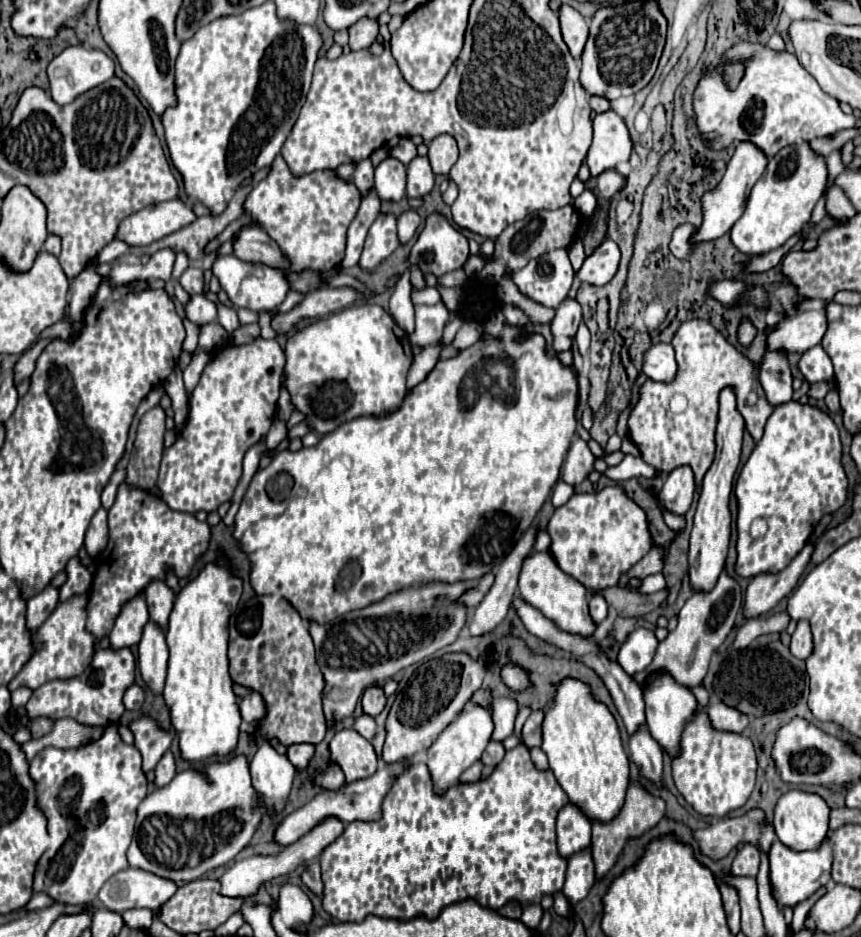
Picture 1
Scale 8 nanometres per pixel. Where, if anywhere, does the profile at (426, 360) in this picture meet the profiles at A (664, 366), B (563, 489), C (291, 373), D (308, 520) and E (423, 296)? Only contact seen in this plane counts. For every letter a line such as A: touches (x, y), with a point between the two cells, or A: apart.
A: apart
B: apart
C: touches (407, 372)
D: touches (426, 376)
E: apart

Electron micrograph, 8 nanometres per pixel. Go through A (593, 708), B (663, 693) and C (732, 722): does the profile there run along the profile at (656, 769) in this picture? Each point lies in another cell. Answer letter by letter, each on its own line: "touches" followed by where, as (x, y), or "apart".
A: touches (627, 753)
B: touches (652, 735)
C: apart

